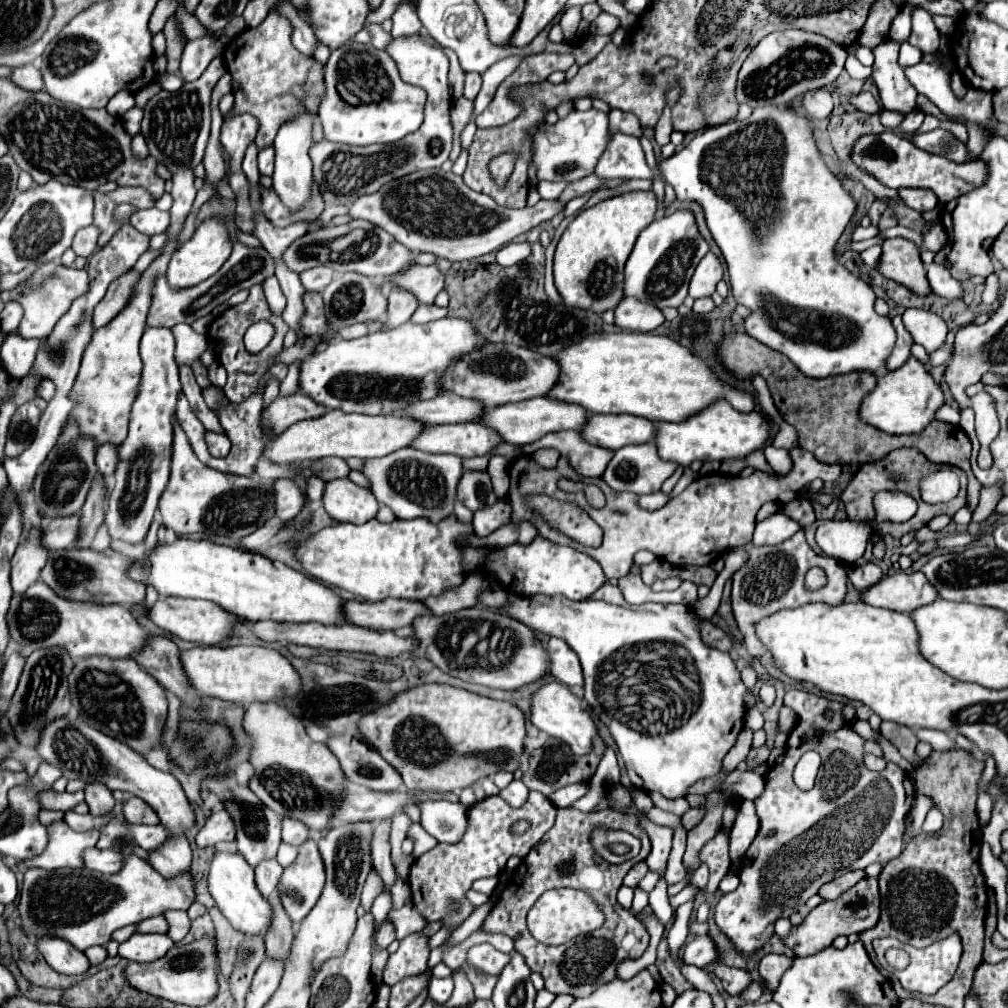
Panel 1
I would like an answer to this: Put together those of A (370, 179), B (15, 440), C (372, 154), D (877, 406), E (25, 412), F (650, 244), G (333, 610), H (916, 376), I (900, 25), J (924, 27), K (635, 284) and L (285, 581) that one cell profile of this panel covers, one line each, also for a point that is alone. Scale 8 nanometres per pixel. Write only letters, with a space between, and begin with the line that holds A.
A C
B E
D H
F K
G L
I
J

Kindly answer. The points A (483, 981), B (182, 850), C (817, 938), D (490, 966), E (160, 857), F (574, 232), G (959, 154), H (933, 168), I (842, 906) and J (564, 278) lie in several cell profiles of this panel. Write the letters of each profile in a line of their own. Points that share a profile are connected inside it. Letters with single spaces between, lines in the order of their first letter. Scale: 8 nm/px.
A
B E
C I
D
F J
G
H

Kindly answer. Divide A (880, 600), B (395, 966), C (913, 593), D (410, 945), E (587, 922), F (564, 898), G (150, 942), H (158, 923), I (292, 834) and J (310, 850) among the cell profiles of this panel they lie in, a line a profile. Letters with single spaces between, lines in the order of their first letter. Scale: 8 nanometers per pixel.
A C
B D
E F
G
H
I
J

